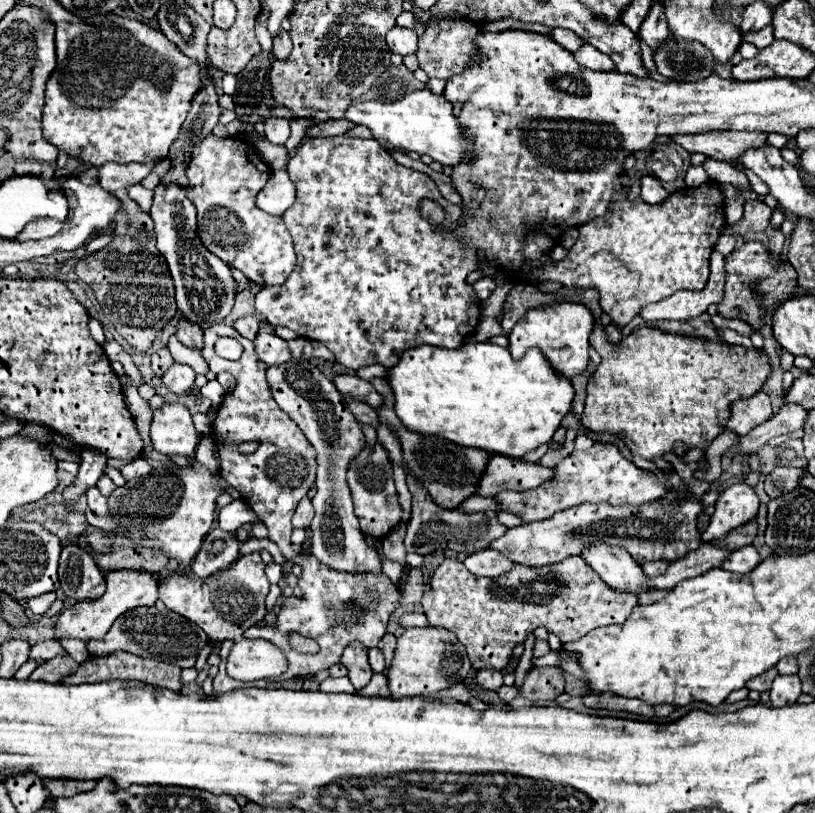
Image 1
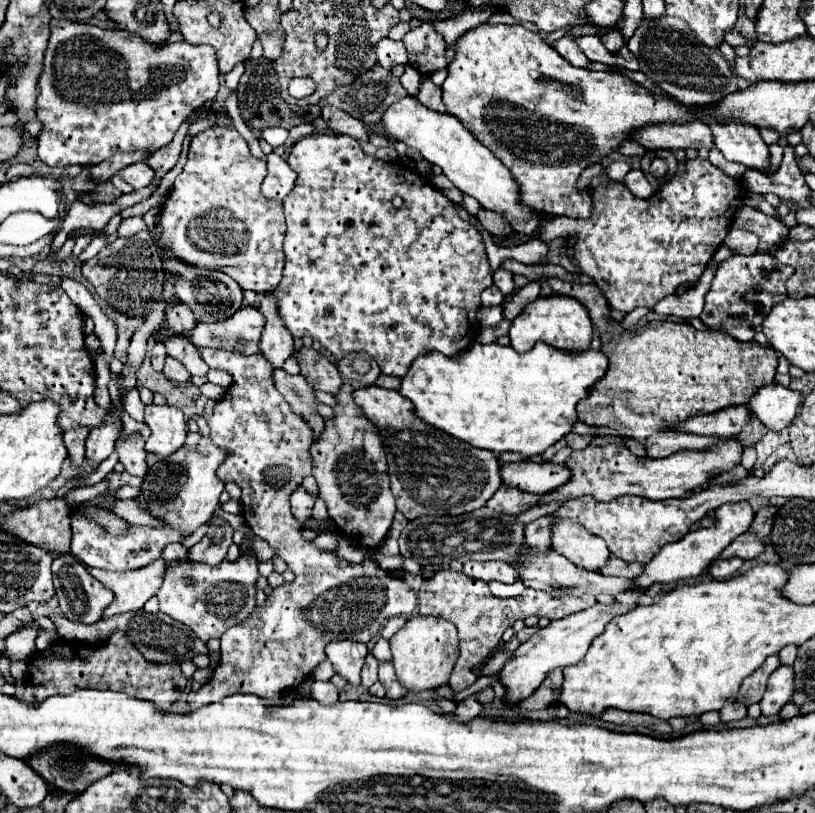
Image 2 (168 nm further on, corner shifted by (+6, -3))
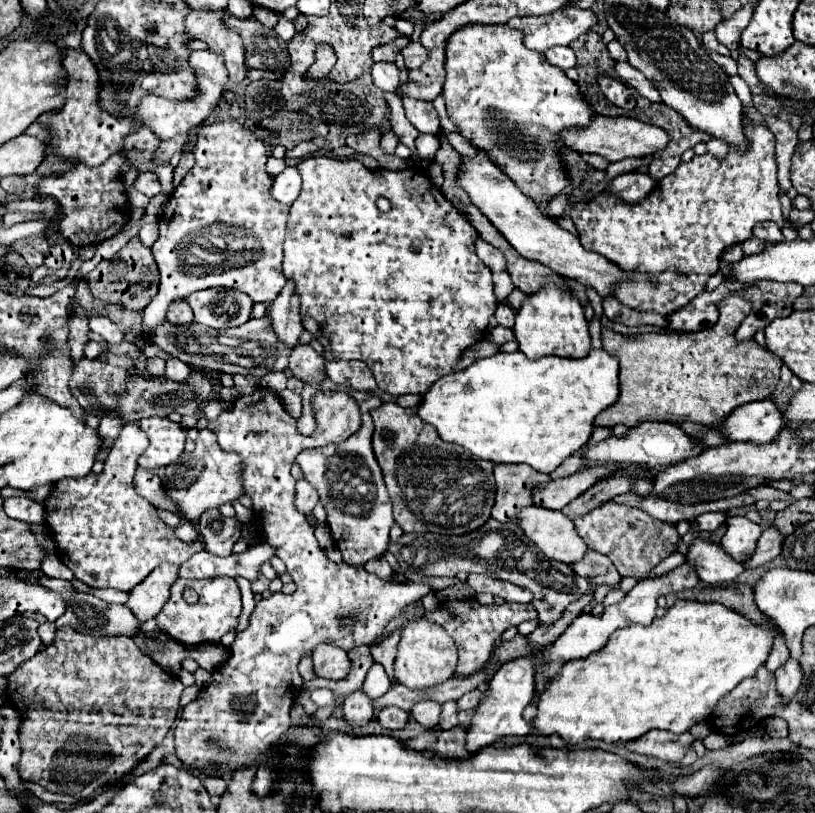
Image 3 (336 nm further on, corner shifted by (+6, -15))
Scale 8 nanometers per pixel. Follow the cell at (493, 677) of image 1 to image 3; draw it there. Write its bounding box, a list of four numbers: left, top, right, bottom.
[434,726,470,758]

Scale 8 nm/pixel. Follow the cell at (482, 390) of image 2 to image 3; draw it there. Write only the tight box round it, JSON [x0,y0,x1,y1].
[418,350,618,474]

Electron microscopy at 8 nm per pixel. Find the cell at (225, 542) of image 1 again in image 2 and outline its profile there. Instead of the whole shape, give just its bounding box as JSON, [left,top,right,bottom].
[190,516,232,566]

